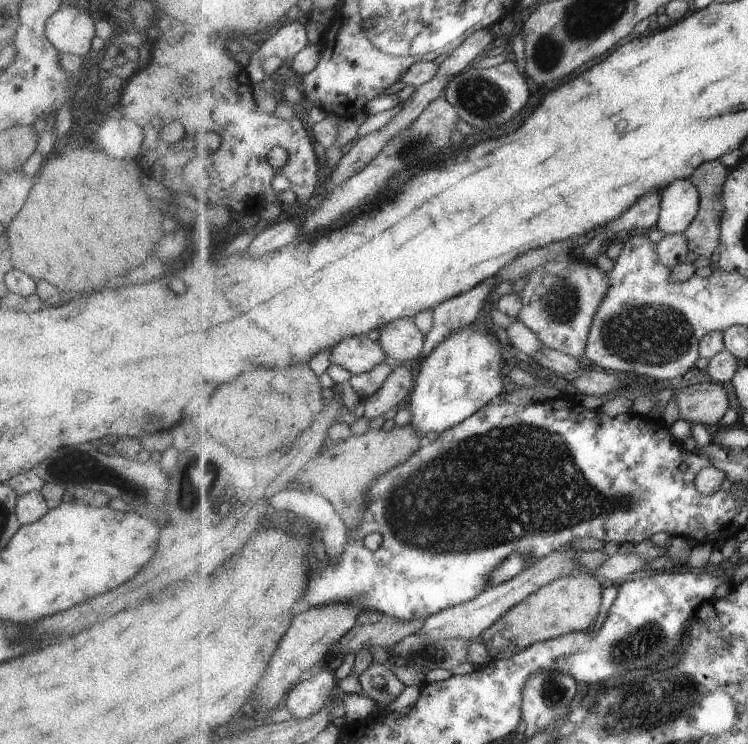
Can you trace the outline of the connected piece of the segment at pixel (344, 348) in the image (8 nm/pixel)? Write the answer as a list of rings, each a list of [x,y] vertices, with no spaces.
[[[368,335],[343,340],[333,350],[333,363],[340,364],[352,375],[370,372],[386,362],[390,362],[390,358],[384,345],[380,340],[373,342]]]

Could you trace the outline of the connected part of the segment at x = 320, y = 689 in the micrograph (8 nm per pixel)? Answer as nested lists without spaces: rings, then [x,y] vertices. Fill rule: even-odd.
[[[336,669],[324,671],[294,686],[287,698],[287,707],[296,719],[310,718],[329,703],[335,695],[336,686],[338,686]]]

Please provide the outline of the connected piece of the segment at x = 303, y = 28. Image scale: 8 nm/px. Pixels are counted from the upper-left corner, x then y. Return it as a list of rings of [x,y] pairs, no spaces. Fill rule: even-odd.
[[[307,20],[293,21],[282,25],[273,37],[260,43],[260,50],[256,56],[262,59],[279,56],[285,63],[290,63],[309,44]]]

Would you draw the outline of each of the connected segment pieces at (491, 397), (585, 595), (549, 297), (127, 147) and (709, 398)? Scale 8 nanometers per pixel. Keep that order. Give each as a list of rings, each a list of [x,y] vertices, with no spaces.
[[[480,324],[459,328],[448,335],[428,355],[417,377],[417,385],[410,396],[414,408],[413,425],[426,439],[428,432],[442,434],[449,428],[462,424],[486,405],[500,401],[505,394],[502,375],[502,344]]]
[[[594,575],[562,577],[543,586],[526,600],[509,610],[501,620],[478,637],[486,644],[494,659],[509,659],[529,649],[533,644],[547,641],[574,631],[588,631],[594,626],[604,604],[603,581]]]
[[[573,250],[570,253],[563,253],[550,263],[536,269],[528,277],[528,283],[521,292],[524,306],[519,319],[537,332],[550,349],[572,355],[579,362],[580,358],[584,358],[584,354],[587,354],[590,333],[593,330],[598,309],[608,296],[610,287],[612,287],[612,280],[608,271],[603,271],[593,262],[579,260],[574,256]]]
[[[108,117],[97,131],[104,152],[120,160],[138,159],[145,141],[144,129],[133,120]]]
[[[711,382],[698,383],[675,390],[681,415],[690,423],[699,422],[707,428],[716,429],[722,418],[730,412],[731,385]]]

